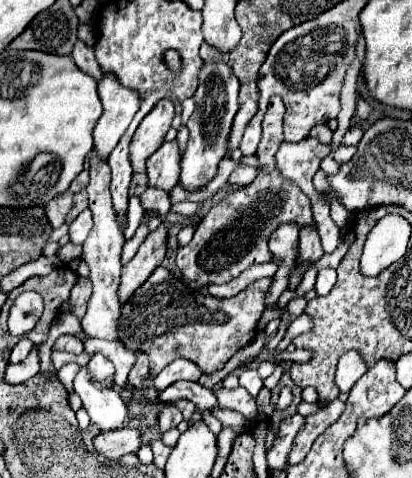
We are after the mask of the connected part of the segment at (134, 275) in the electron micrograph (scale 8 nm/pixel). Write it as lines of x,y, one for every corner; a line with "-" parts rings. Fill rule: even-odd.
162,223
156,231
152,231
144,243
138,247
138,253
122,265
120,275
120,287
118,287
118,299
120,303
128,301
132,293
152,275
152,271
162,263
166,255
166,225

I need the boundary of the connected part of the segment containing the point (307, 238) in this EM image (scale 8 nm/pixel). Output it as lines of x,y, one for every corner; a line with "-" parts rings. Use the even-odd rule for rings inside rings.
312,223
308,229
300,231
300,255
298,261
316,261
324,255
320,237
318,237
318,227

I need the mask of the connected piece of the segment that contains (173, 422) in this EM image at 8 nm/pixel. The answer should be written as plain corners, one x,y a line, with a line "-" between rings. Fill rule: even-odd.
174,403
162,405
160,415
158,415
158,425
160,425
162,433
168,431
168,429
174,429
180,421
182,421
182,413
180,413
180,409
176,409

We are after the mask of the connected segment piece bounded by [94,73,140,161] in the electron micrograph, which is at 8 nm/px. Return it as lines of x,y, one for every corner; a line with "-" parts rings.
104,73
98,81
98,95
104,113
94,127
94,151
102,161
106,161
136,115
140,101
136,91
122,87
110,73

